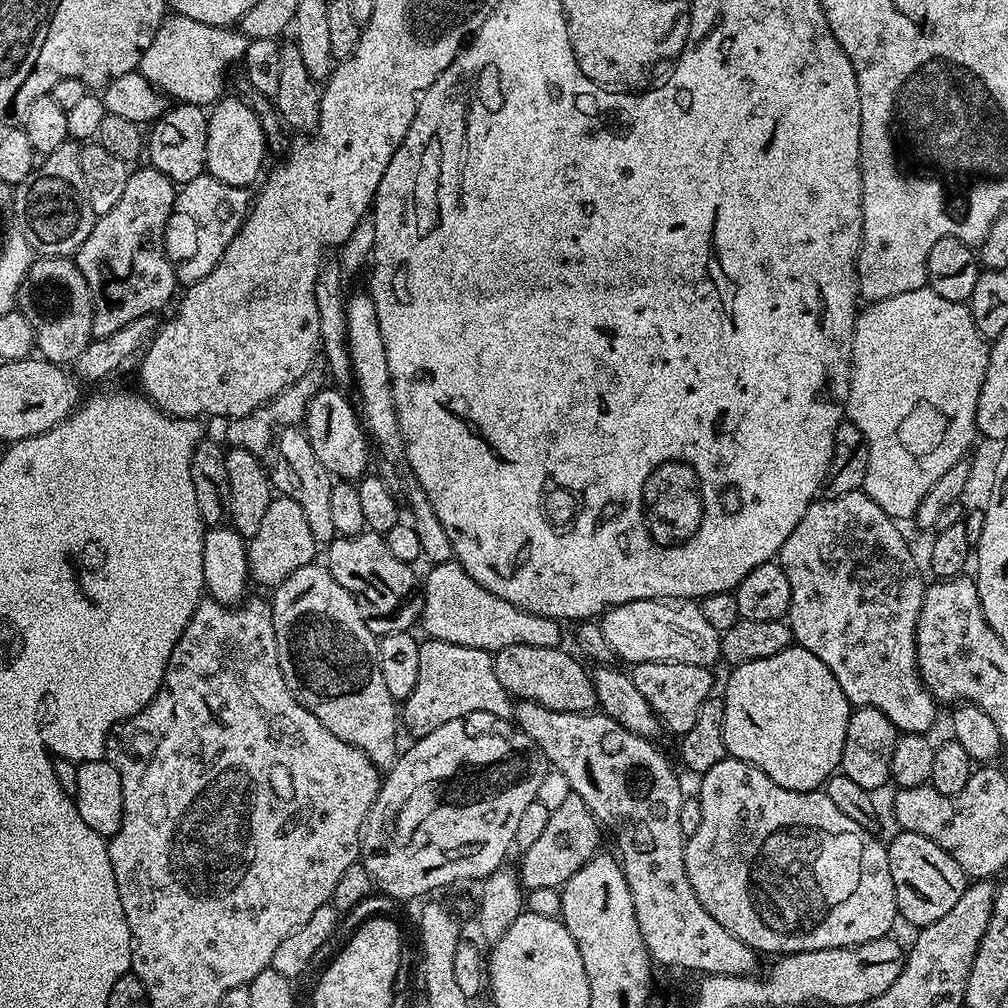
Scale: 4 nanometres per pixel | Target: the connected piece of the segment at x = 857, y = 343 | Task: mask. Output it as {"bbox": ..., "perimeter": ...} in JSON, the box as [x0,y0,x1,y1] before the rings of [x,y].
{"bbox":[846,286,990,522],"perimeter":[[[927,286],[918,290],[910,290],[906,294],[894,294],[894,298],[885,300],[873,300],[867,305],[868,308],[859,313],[854,326],[854,338],[852,339],[852,377],[850,378],[850,394],[848,395],[848,406],[846,409],[847,419],[852,421],[868,443],[868,469],[864,479],[862,491],[869,496],[886,514],[897,522],[911,521],[916,515],[918,506],[926,494],[930,494],[930,486],[946,474],[955,464],[965,459],[968,447],[972,439],[977,439],[976,431],[976,407],[978,406],[978,394],[982,390],[982,382],[986,378],[986,366],[988,365],[988,353],[990,344],[985,337],[981,336],[978,326],[972,317],[972,309],[967,303],[942,298],[942,294],[934,294],[934,290]]]}

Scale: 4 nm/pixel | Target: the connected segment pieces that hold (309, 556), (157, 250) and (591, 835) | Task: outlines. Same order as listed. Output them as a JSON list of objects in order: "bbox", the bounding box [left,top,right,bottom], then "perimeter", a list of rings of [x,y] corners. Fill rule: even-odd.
[{"bbox":[247,494,318,590],"perimeter":[[[280,494],[270,502],[266,515],[262,518],[254,538],[247,541],[248,571],[251,579],[265,584],[268,590],[274,590],[294,570],[302,570],[302,566],[313,563],[317,559],[318,545],[314,534],[310,534],[310,522],[306,522],[306,514],[302,514],[302,506],[289,496]]]},{"bbox":[74,167,178,338],"perimeter":[[[143,167],[137,172],[136,169],[129,171],[126,190],[122,190],[122,198],[118,198],[118,203],[111,210],[106,210],[106,214],[96,217],[96,225],[90,230],[86,242],[82,242],[82,246],[74,253],[78,270],[82,270],[82,274],[88,277],[88,285],[94,290],[92,334],[96,338],[106,334],[118,334],[118,330],[130,326],[130,322],[159,313],[159,308],[173,303],[178,292],[178,281],[164,249],[166,222],[172,213],[178,188],[157,168]]]},{"bbox":[518,791,601,889],"perimeter":[[[569,791],[567,795],[561,798],[560,805],[549,814],[548,821],[541,826],[540,833],[529,842],[528,849],[520,860],[518,875],[525,889],[559,889],[601,851],[601,825],[576,792]]]}]

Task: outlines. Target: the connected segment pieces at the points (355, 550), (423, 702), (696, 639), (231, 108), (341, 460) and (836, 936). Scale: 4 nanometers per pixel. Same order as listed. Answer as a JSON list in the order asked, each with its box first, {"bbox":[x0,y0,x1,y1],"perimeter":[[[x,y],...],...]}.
[{"bbox":[326,530,424,637],"perimeter":[[[365,530],[357,536],[337,536],[326,552],[328,573],[353,596],[366,626],[376,637],[407,632],[419,621],[424,608],[421,577],[416,577],[413,565],[394,558],[381,533]]]},{"bbox":[402,638,514,738],"perimeter":[[[431,638],[425,639],[418,650],[418,683],[410,690],[410,698],[402,702],[402,724],[409,728],[413,737],[419,738],[430,734],[430,730],[438,730],[438,726],[446,726],[451,720],[464,720],[475,712],[485,712],[488,716],[508,716],[514,712],[513,697],[498,682],[498,674],[494,670],[493,653],[474,650],[470,646],[454,646],[454,642],[442,642]]]},{"bbox":[599,600,721,668],"perimeter":[[[639,600],[638,602],[626,602],[625,604],[619,604],[613,608],[609,608],[607,612],[603,613],[599,625],[602,634],[606,638],[606,642],[610,646],[610,650],[614,650],[616,657],[621,661],[624,659],[625,662],[623,661],[623,663],[628,666],[641,664],[642,662],[678,662],[679,664],[689,664],[690,666],[712,668],[720,660],[721,633],[716,632],[714,626],[710,626],[710,622],[706,622],[706,618],[702,618],[702,610],[700,609],[699,603],[695,600]]]},{"bbox":[207,94,269,188],"perimeter":[[[231,94],[225,95],[217,100],[208,112],[207,175],[218,178],[218,182],[226,182],[226,186],[248,188],[252,183],[255,185],[265,171],[264,151],[268,148],[267,143],[269,144],[269,141],[264,135],[261,113],[256,113],[246,101],[235,100]]]},{"bbox":[302,387,370,482],"perimeter":[[[321,387],[319,392],[312,395],[308,403],[308,410],[304,414],[302,428],[308,433],[308,441],[310,446],[314,446],[314,455],[318,458],[318,462],[326,466],[326,470],[332,477],[336,480],[358,482],[369,471],[370,437],[364,431],[357,405],[351,399],[348,401],[340,393],[343,391],[339,387],[331,387]]]},{"bbox":[684,758,898,954],"perimeter":[[[725,758],[718,762],[718,766],[710,766],[710,770],[699,777],[700,793],[698,799],[702,806],[702,823],[696,833],[687,837],[684,845],[684,862],[686,874],[690,880],[690,886],[694,894],[698,896],[698,902],[730,934],[737,936],[742,942],[755,948],[757,953],[776,952],[775,954],[791,954],[794,952],[809,952],[810,950],[826,950],[827,948],[841,948],[842,946],[858,946],[866,942],[883,940],[895,924],[898,924],[896,910],[896,895],[894,894],[894,878],[890,878],[890,858],[885,841],[879,840],[869,829],[858,826],[830,802],[823,791],[795,792],[778,786],[762,770],[758,770],[753,764],[747,764],[741,760]]]}]

